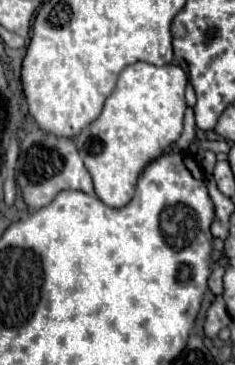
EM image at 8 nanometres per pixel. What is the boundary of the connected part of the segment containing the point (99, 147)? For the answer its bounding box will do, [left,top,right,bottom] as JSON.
[75,63,187,207]

